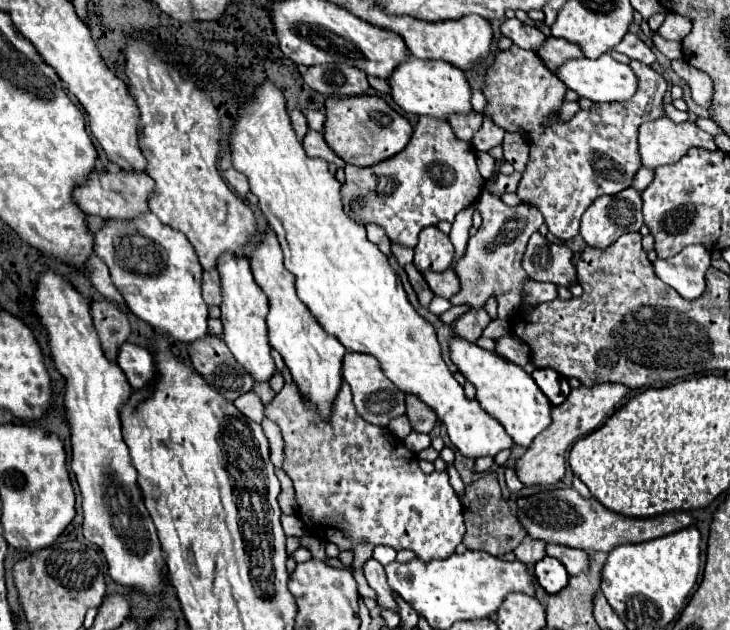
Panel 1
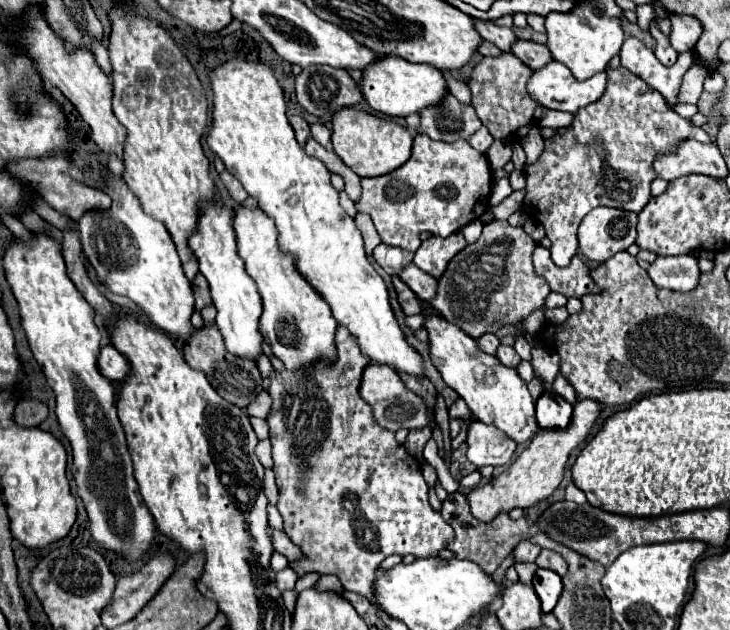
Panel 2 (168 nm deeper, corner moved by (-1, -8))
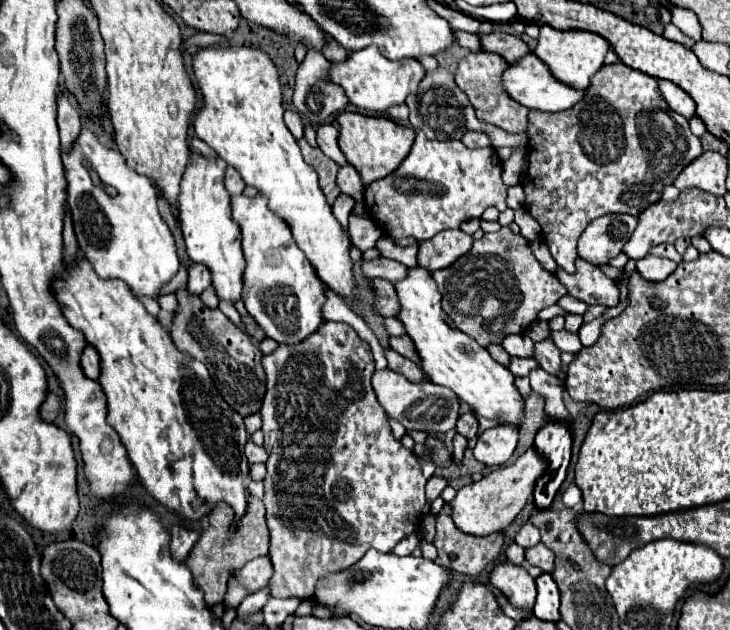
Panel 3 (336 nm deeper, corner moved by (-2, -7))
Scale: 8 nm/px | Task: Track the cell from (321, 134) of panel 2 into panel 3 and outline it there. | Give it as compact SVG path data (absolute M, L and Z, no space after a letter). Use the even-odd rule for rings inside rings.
M322 123L318 125L318 147L324 151L324 155L328 155L332 161L336 161L338 165L346 165L346 157L338 147L338 129L332 123Z

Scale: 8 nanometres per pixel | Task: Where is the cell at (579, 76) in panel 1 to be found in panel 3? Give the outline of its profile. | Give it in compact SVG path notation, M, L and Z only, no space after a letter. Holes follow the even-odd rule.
M534 53L522 57L518 63L512 63L510 69L504 73L502 81L504 81L504 89L508 91L508 95L512 99L516 99L520 105L524 105L528 109L548 111L548 113L570 109L586 93L586 89L566 87L566 83L558 83L558 79L554 79L554 75L550 75L550 69L546 67L546 63L542 63Z

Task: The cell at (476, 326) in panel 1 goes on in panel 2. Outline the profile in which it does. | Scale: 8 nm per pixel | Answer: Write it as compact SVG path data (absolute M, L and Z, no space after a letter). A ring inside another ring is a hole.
M485 334L485 336L477 338L477 344L479 344L479 348L481 348L483 352L487 352L487 354L495 354L501 342L499 342L499 338L497 338L495 334Z

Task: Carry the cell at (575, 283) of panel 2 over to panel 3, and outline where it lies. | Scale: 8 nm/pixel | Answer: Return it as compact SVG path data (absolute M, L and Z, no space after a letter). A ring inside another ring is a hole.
M576 259L576 273L566 273L560 271L560 267L554 273L560 283L568 289L568 295L594 305L608 305L614 307L620 301L620 291L616 287L616 283L612 279L608 279L596 265L584 261L584 259Z

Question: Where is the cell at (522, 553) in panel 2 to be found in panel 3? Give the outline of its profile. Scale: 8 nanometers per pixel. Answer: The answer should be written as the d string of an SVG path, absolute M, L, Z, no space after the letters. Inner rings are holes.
M524 523L524 525L520 527L518 535L516 535L516 543L518 543L520 547L524 547L524 549L538 545L538 543L540 543L540 533L538 533L538 529L536 529L532 523Z

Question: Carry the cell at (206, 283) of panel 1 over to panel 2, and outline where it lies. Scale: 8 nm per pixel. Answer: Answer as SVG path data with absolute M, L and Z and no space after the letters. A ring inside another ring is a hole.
M197 274L195 280L191 282L191 288L193 288L193 298L195 298L195 310L201 310L203 306L211 304L211 300L209 300L209 284L207 284L205 276Z

